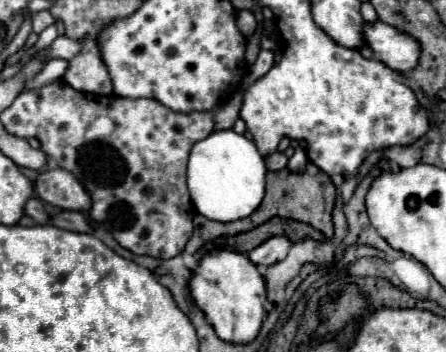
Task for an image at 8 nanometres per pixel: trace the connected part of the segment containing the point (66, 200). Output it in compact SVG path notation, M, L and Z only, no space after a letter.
M53 168L39 172L35 190L41 200L59 206L61 210L77 210L89 212L91 194L83 188L83 184L67 170Z

